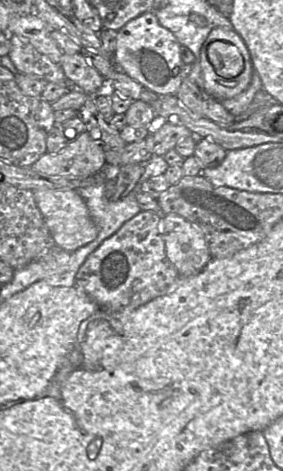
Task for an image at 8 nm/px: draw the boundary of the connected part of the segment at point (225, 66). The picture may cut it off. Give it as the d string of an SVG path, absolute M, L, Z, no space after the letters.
M213 41L207 48L207 56L215 72L226 79L236 77L244 68L242 54L228 41Z

